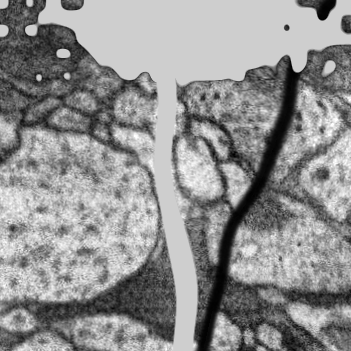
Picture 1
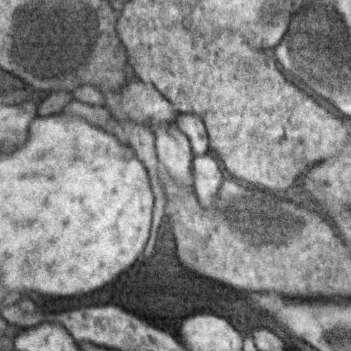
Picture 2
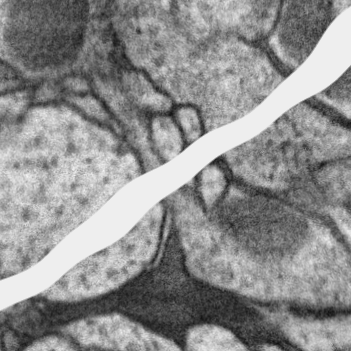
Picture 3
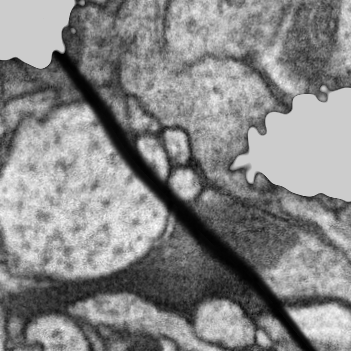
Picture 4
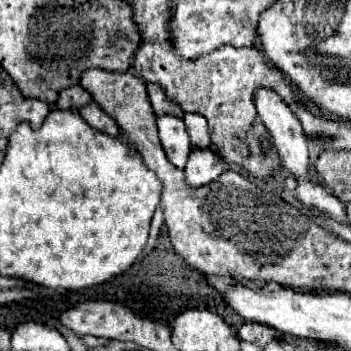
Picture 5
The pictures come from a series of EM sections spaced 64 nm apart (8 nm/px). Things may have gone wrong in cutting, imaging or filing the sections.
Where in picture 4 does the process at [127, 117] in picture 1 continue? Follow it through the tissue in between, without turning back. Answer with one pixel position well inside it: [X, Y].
[139, 122]

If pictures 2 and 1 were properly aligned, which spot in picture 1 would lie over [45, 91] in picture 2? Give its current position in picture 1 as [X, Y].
[30, 96]

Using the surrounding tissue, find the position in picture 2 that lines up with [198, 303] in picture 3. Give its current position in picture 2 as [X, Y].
[192, 294]

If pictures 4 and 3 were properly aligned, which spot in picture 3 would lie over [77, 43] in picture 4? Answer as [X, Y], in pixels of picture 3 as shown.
[80, 18]

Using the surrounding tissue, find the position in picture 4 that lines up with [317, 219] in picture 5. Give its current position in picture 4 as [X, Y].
[305, 228]

